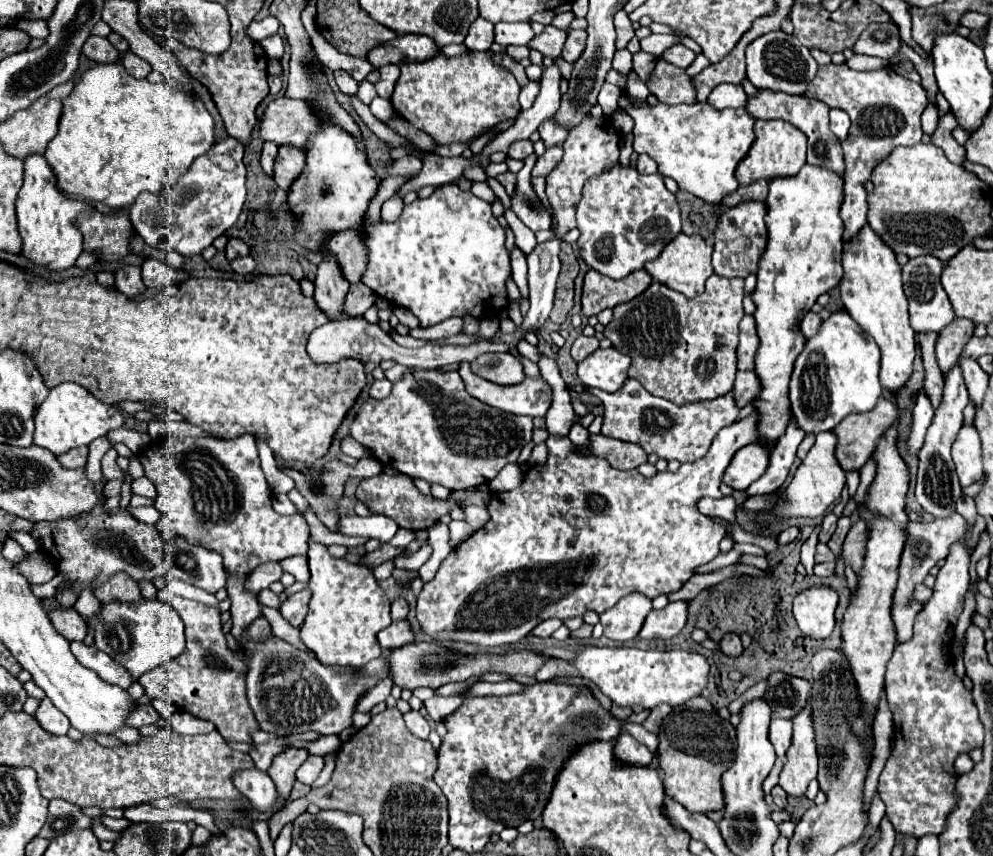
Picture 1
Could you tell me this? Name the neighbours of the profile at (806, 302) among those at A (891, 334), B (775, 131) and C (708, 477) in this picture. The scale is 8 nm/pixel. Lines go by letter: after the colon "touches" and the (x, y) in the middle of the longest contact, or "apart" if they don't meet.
A: touches (841, 264)
B: touches (788, 176)
C: touches (756, 425)

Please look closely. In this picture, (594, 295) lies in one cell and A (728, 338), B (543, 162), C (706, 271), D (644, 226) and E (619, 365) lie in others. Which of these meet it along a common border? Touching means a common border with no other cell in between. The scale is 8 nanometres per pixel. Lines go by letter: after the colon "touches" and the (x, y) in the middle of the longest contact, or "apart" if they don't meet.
A: touches (634, 298)
B: apart
C: touches (648, 274)
D: touches (613, 278)
E: apart

